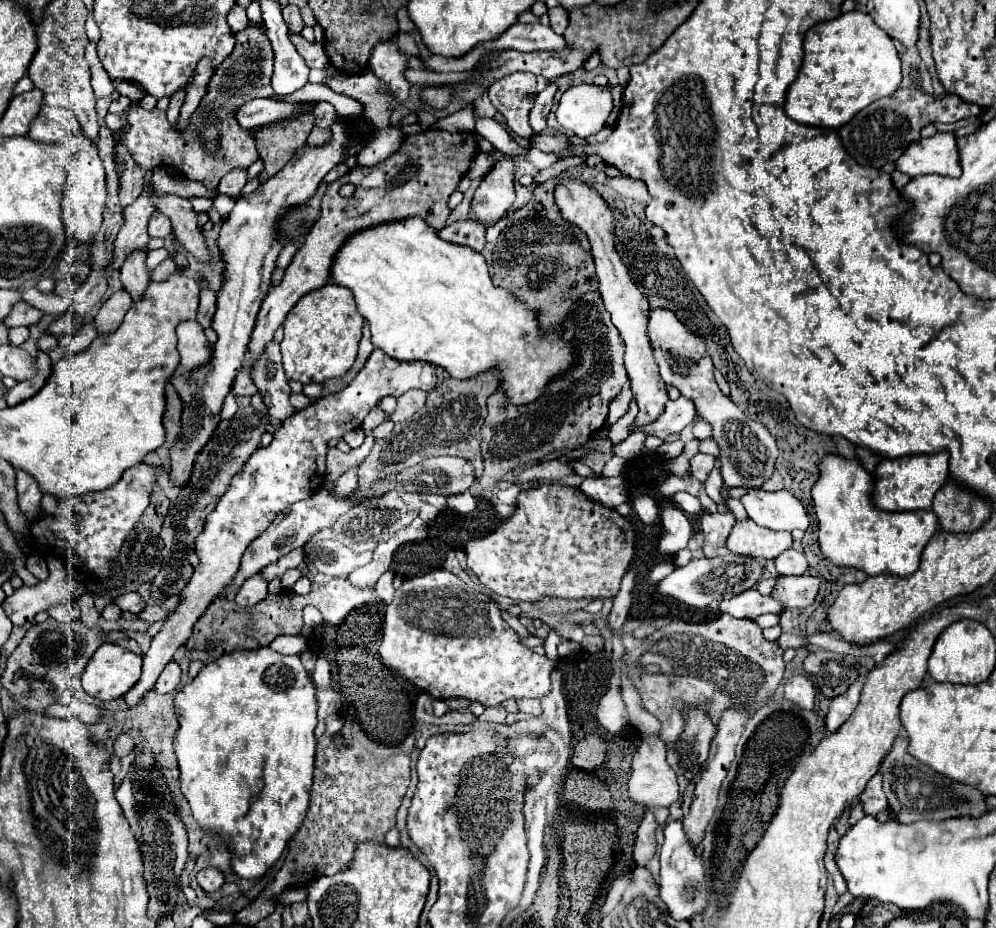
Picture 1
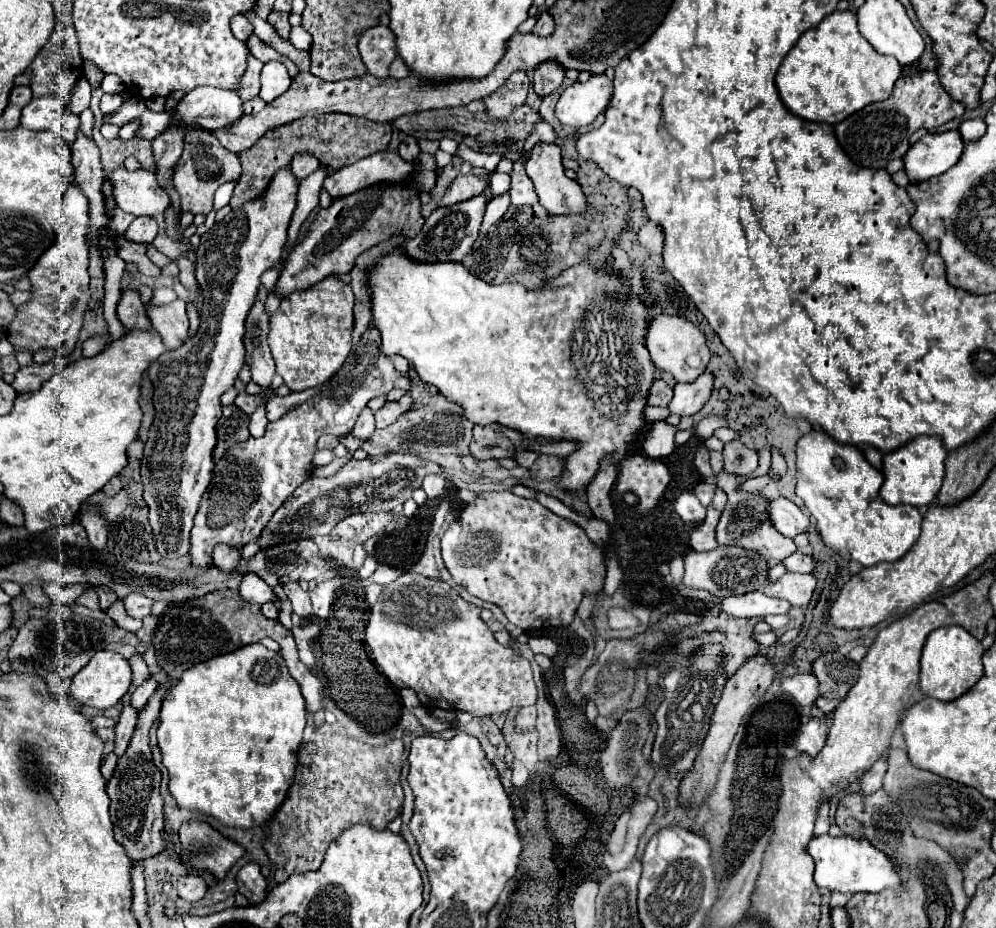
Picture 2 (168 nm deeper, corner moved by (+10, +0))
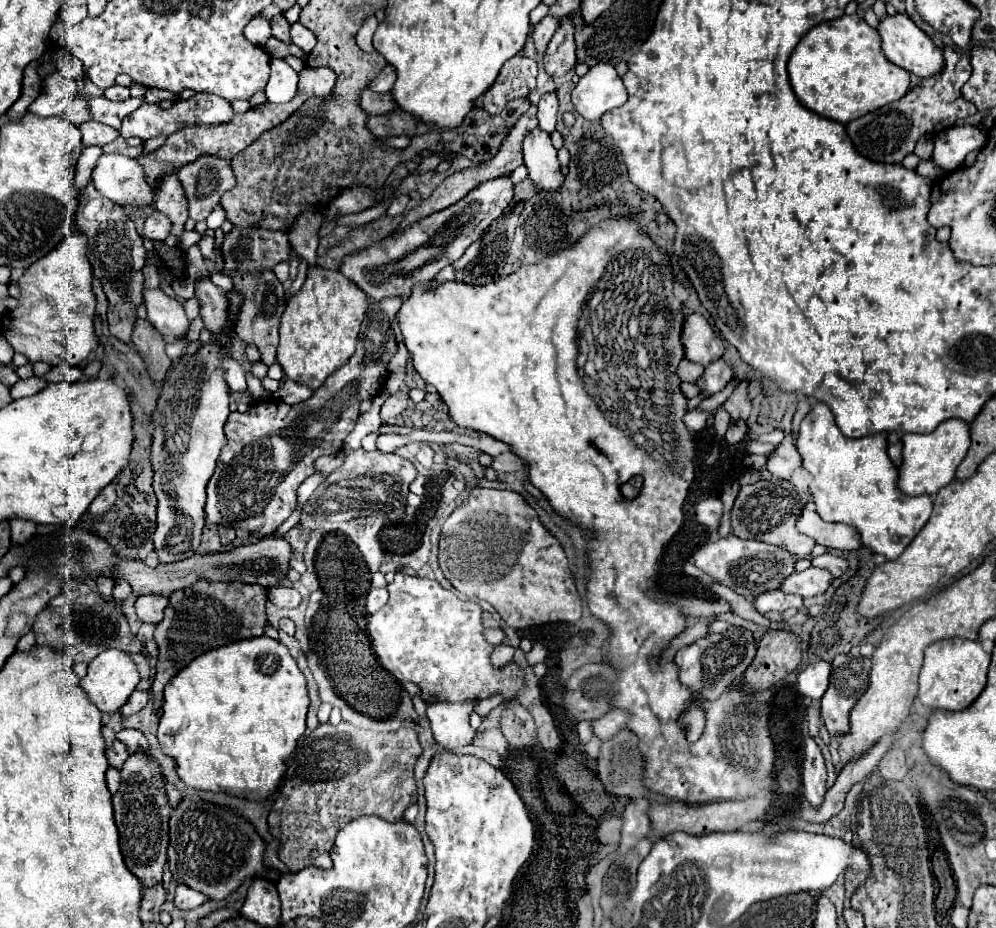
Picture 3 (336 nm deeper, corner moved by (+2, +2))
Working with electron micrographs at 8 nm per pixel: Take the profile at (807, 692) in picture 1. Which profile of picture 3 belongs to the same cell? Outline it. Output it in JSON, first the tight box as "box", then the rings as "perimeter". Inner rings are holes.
{"box":[799,662,831,700],"perimeter":[[[815,662],[809,664],[801,674],[799,674],[799,692],[807,698],[819,700],[827,686],[829,686],[829,674],[831,674],[831,664],[829,662]]]}

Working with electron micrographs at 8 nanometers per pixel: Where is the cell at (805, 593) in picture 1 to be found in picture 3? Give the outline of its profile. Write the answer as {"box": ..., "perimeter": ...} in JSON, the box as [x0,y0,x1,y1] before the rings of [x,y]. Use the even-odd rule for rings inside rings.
{"box":[781,568,833,598],"perimeter":[[[807,568],[805,572],[793,572],[781,586],[783,592],[787,594],[799,594],[803,598],[811,598],[815,594],[823,594],[829,584],[831,584],[833,576],[823,570],[823,568]]]}

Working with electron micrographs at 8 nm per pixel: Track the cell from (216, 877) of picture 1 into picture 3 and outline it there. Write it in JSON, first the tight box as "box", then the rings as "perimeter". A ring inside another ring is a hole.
{"box":[173,884,207,910],"perimeter":[[[179,884],[177,890],[175,890],[173,904],[175,904],[175,908],[179,908],[179,910],[193,910],[193,908],[197,908],[199,904],[203,904],[205,900],[207,900],[207,898],[205,898],[201,892],[195,892],[195,890],[191,890],[189,886]]]}

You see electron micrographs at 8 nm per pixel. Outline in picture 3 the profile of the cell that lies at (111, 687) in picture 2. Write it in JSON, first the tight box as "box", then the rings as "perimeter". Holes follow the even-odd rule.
{"box":[79,650,139,712],"perimeter":[[[105,650],[95,656],[79,686],[101,712],[117,712],[139,684],[139,672],[129,654]]]}

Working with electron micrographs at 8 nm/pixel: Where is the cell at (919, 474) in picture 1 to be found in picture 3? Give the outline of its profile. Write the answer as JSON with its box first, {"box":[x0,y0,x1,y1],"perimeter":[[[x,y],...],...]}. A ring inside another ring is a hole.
{"box":[899,418,971,496],"perimeter":[[[957,418],[941,422],[931,434],[905,434],[903,436],[903,464],[899,468],[899,488],[909,496],[919,496],[919,494],[935,496],[937,490],[941,490],[955,478],[955,470],[961,464],[961,460],[965,458],[969,444],[971,444],[969,424],[963,420],[957,420]]]}

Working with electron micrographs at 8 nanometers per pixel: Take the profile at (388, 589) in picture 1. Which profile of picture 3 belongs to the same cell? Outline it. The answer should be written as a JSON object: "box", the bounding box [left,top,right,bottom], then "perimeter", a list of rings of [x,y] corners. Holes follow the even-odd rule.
{"box":[367,588,387,614],"perimeter":[[[373,588],[369,594],[367,594],[367,610],[369,614],[377,612],[379,608],[383,608],[387,602],[387,588]]]}

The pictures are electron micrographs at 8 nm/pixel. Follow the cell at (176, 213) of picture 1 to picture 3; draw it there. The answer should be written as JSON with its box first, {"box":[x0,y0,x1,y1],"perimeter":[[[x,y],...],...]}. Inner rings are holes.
{"box":[91,152,153,208],"perimeter":[[[117,152],[103,154],[97,160],[91,172],[91,184],[101,196],[119,206],[147,208],[153,204],[153,190],[145,182],[139,162]]]}

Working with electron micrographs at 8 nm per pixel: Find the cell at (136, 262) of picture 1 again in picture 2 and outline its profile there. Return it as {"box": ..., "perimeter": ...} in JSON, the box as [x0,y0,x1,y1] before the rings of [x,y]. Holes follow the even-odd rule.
{"box":[117,288,151,330],"perimeter":[[[129,288],[129,290],[121,292],[121,300],[119,300],[119,306],[117,306],[117,316],[127,330],[131,330],[131,328],[147,330],[147,328],[151,328],[151,322],[145,314],[145,304],[141,302],[141,296],[135,288]]]}

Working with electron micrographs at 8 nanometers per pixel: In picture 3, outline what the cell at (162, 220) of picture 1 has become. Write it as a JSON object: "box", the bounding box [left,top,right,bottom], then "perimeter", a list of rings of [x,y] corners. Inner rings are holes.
{"box":[143,212,171,240],"perimeter":[[[151,212],[151,216],[145,220],[145,226],[143,226],[143,236],[149,238],[149,240],[165,240],[171,232],[171,224],[169,224],[169,218],[161,212]]]}

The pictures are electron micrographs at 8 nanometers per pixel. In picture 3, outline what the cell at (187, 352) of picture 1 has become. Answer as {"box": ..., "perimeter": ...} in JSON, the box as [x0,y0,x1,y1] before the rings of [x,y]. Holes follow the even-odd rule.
{"box":[143,288,189,338],"perimeter":[[[145,288],[143,302],[147,308],[147,320],[157,328],[157,332],[169,338],[183,338],[187,334],[189,320],[177,298],[167,296],[159,288]]]}

